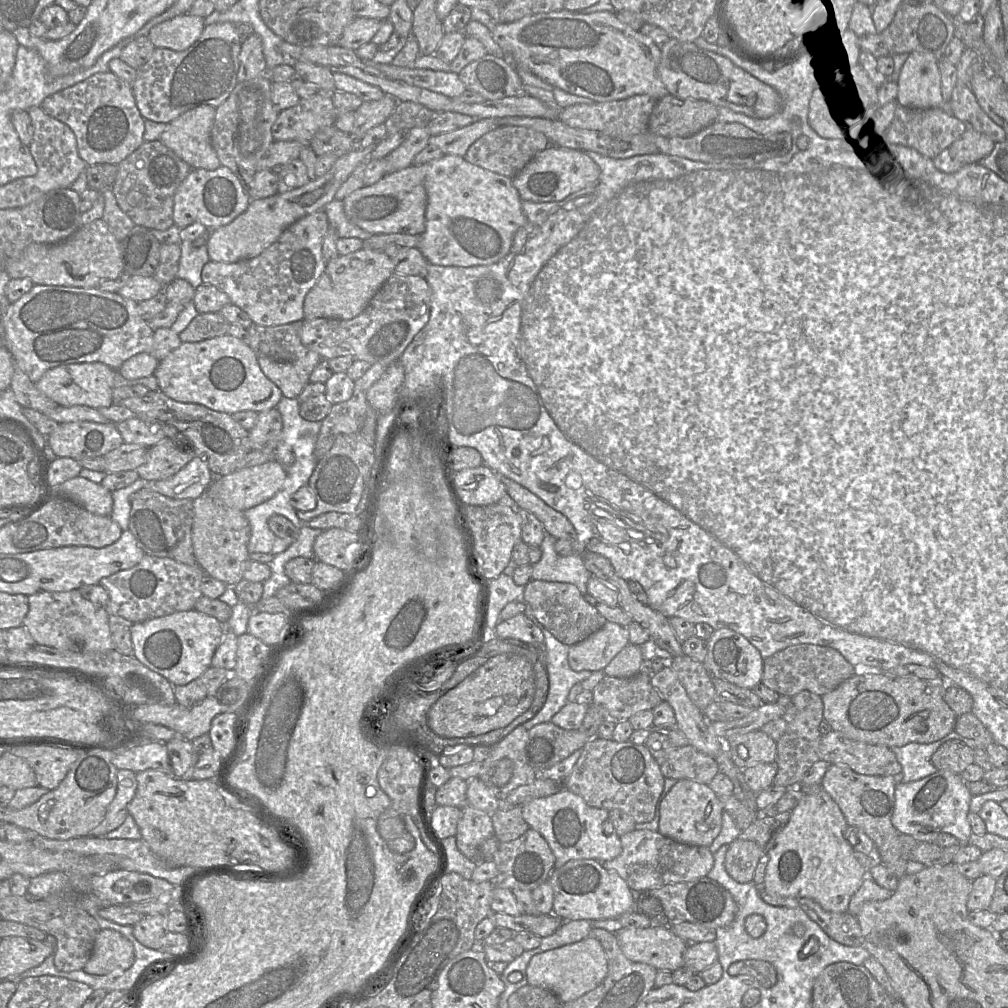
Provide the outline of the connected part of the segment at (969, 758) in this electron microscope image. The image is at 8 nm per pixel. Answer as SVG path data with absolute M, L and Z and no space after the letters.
M949 740L933 753L931 762L940 771L961 774L974 763L974 749L963 741Z

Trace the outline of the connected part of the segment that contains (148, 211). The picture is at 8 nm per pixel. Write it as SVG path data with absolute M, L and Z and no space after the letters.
M160 140L144 141L118 164L118 175L112 191L121 210L137 225L164 231L174 225L174 195L192 170Z

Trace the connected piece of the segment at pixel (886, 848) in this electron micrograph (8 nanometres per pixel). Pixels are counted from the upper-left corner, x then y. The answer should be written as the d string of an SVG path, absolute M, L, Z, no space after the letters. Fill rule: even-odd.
M830 764L825 772L821 787L836 802L849 826L859 827L875 844L885 866L898 879L906 874L909 860L904 855L901 834L892 825L895 806L895 786L893 776L863 775L856 773L847 765Z

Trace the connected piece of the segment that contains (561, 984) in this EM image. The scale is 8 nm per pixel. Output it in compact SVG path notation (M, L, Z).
M593 937L534 955L526 968L528 984L546 989L559 1000L575 1000L596 988L608 973L607 958L601 943Z

